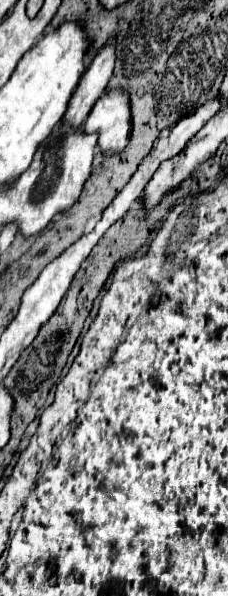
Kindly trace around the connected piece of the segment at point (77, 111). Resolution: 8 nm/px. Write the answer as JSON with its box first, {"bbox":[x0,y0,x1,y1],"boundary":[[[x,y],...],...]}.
{"bbox":[64,43,116,127],"boundary":[[[106,43],[106,47],[102,47],[96,57],[92,59],[92,63],[88,65],[86,73],[80,79],[78,89],[74,91],[66,115],[64,119],[72,125],[72,127],[82,127],[82,123],[86,121],[92,105],[96,103],[96,99],[104,93],[112,69],[114,69],[114,59],[116,59],[116,51],[114,51],[114,43]]]}

